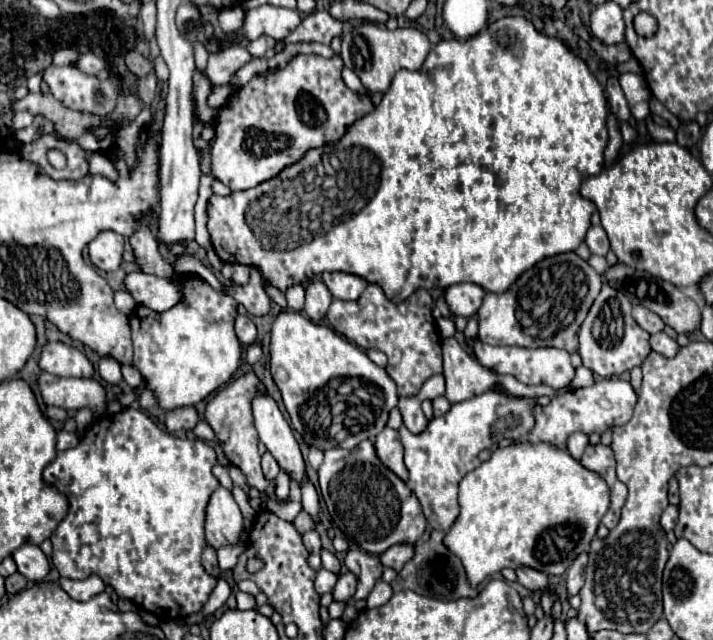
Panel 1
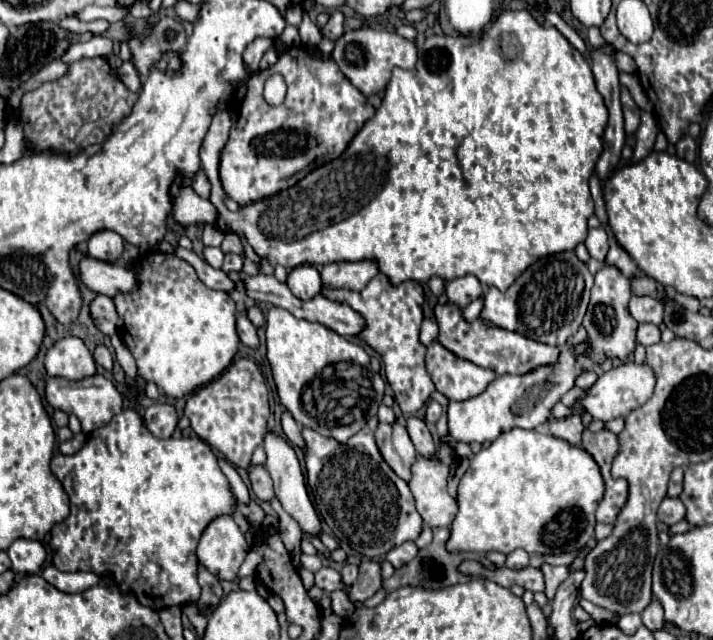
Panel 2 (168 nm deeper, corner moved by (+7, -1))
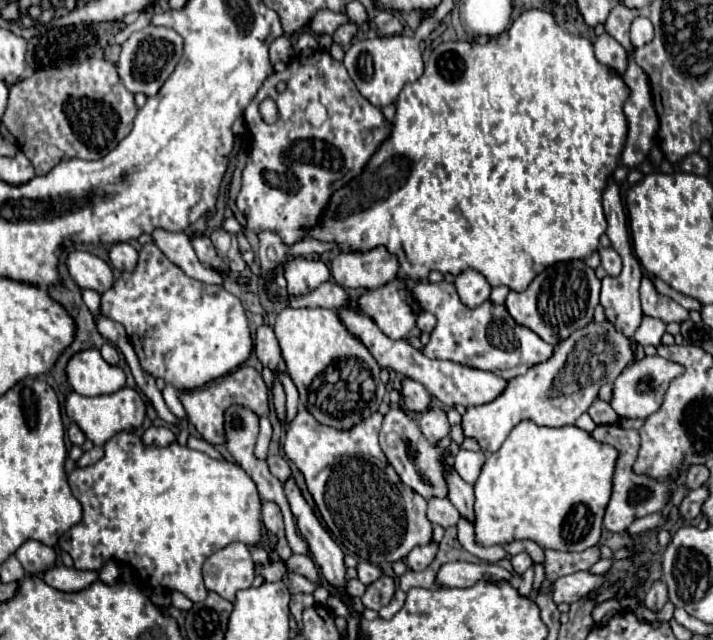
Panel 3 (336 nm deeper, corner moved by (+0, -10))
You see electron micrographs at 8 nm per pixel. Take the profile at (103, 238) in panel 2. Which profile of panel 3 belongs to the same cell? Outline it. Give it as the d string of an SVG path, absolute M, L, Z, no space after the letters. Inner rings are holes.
M119 242L119 244L113 244L109 248L109 260L113 264L113 268L117 270L127 270L131 272L137 264L137 250L129 244L129 242Z

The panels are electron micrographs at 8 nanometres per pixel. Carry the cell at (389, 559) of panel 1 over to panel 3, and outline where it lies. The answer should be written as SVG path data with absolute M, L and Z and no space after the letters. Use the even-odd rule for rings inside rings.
M435 544L419 546L419 548L411 550L411 554L407 556L405 564L407 564L409 570L413 570L413 572L421 572L421 570L425 570L425 568L433 562L435 554L437 554L437 546L435 546Z

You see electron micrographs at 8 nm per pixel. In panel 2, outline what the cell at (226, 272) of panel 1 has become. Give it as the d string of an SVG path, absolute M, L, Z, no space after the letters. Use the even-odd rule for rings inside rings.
M226 253L222 271L240 271L240 269L242 269L242 257L236 253Z

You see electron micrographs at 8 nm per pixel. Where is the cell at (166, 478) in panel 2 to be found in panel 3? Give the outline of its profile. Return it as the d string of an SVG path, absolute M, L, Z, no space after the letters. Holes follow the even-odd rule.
M119 432L103 446L105 456L85 468L75 468L69 474L73 496L83 506L81 528L71 528L59 538L59 548L69 552L79 570L95 570L115 560L133 568L137 584L143 588L177 590L191 602L201 602L207 596L201 566L219 548L231 542L255 546L261 542L261 500L251 476L237 464L213 460L205 452L191 450L173 442L167 448L145 446L135 432Z

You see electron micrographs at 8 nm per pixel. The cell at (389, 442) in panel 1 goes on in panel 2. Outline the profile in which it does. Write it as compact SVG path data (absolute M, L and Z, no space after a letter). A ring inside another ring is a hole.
M380 423L376 429L376 443L384 461L394 469L394 473L404 481L410 481L410 467L414 465L418 453L406 427L400 423Z

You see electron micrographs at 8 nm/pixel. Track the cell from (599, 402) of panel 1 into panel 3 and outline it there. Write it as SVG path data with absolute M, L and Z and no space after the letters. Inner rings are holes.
M645 356L643 360L633 362L631 366L627 366L619 374L619 378L613 382L613 398L609 404L617 412L619 418L641 418L641 420L645 420L655 410L659 410L669 382L675 376L679 376L681 372L683 372L683 368L675 362L669 362L661 356Z

